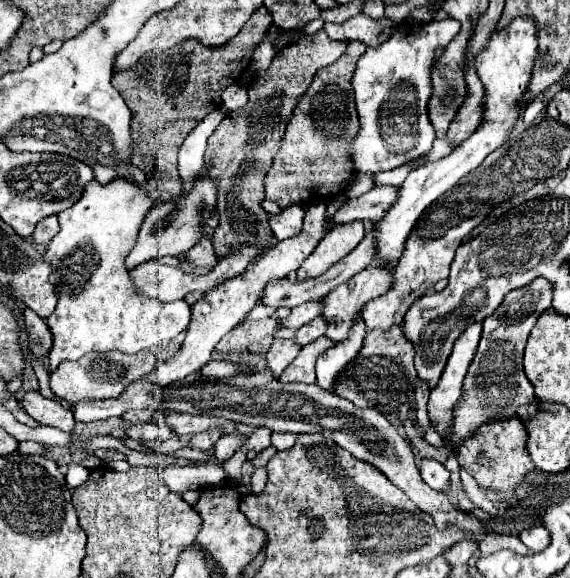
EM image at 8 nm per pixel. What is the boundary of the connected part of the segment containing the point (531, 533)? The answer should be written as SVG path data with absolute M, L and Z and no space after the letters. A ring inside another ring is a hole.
M532 525L532 527L524 529L518 537L532 551L544 551L550 543L550 533L542 525Z

